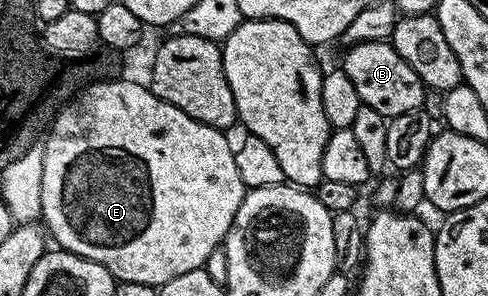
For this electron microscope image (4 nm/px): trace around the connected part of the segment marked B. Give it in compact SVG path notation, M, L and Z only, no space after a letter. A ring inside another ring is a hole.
M391 40L363 41L347 46L345 53L348 54L342 62L344 73L350 75L361 102L378 111L380 116L391 119L398 115L406 115L406 111L414 111L425 104L424 84L418 79L418 75L414 75L414 67L410 67L410 63L406 63L402 55L398 55Z

